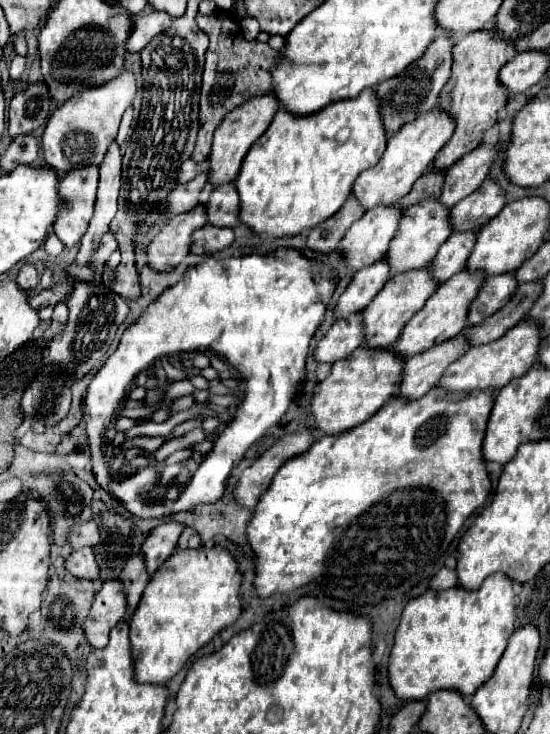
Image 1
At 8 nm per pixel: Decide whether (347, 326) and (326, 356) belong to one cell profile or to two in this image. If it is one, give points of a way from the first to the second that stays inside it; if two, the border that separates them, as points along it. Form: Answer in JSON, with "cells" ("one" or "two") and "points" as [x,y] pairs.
{"cells":"one","points":[[330,336]]}

